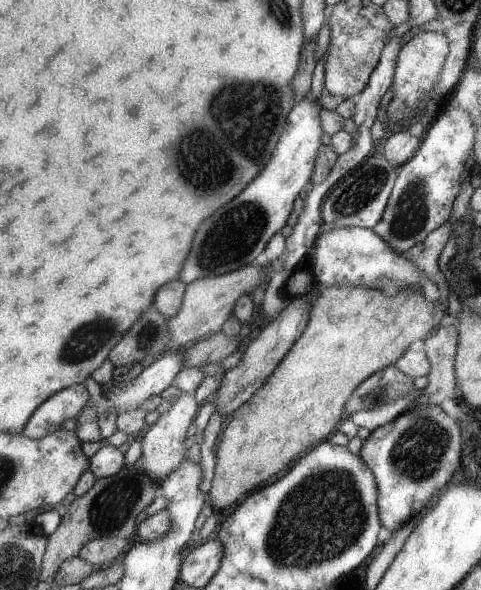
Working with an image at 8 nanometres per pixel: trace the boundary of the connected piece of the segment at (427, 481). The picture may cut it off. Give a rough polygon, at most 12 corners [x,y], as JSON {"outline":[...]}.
{"outline":[[434,404],[370,432],[359,456],[396,532],[458,472],[460,426]]}

